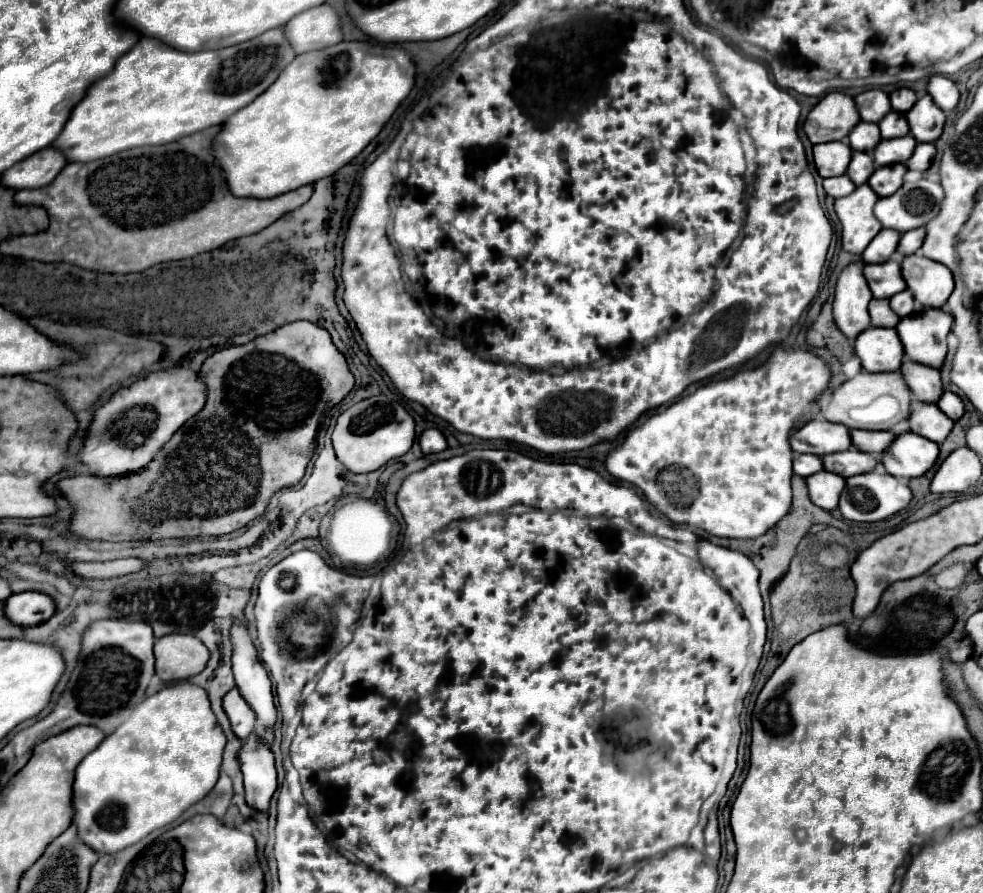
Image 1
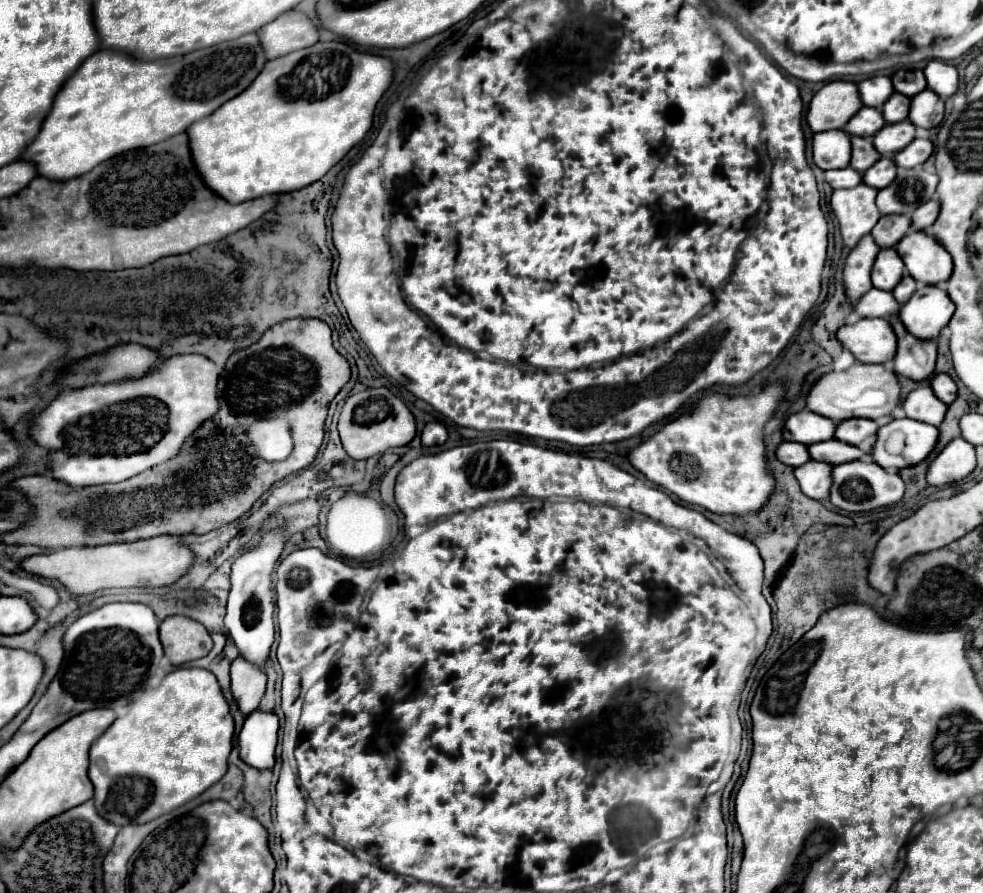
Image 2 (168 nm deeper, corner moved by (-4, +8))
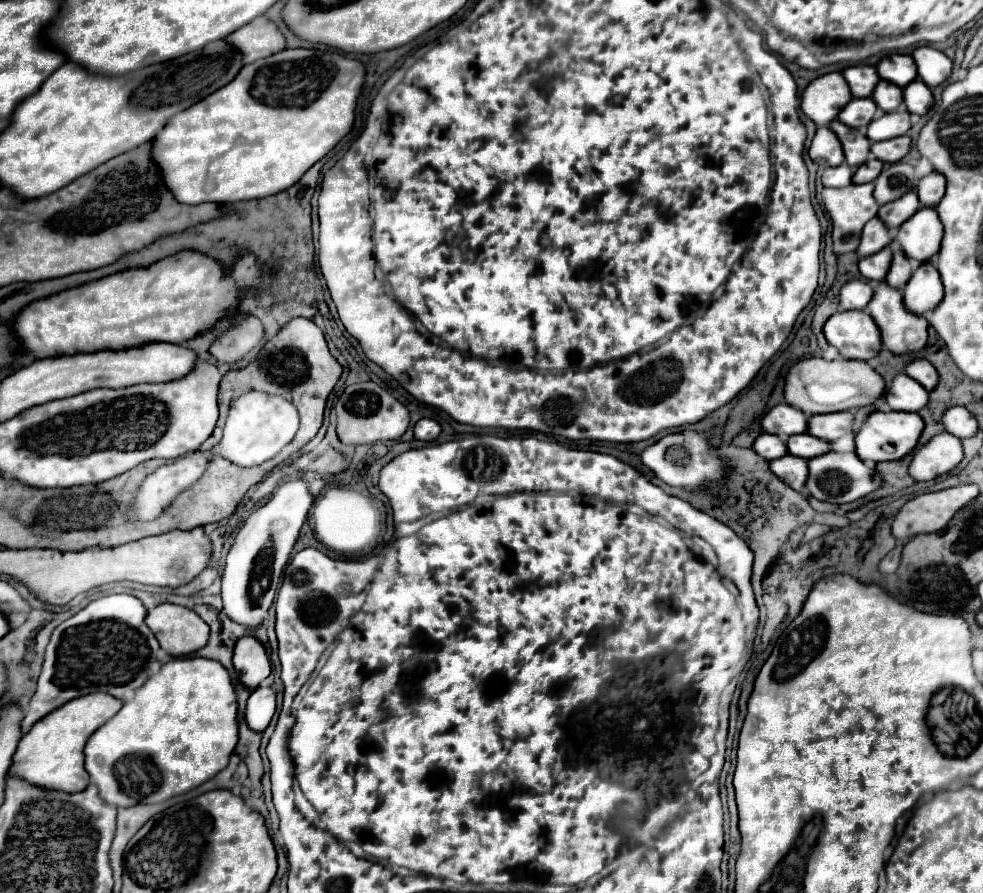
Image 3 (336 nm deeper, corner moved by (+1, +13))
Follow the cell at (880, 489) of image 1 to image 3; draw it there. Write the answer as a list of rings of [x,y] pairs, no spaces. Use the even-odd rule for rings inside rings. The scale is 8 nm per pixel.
[[[827,452],[827,454],[807,460],[807,466],[809,466],[809,476],[805,482],[805,490],[809,496],[813,496],[817,500],[845,504],[845,502],[859,500],[881,486],[881,476],[875,472],[875,468],[867,466],[863,460],[859,460],[855,452],[847,452],[847,454]]]

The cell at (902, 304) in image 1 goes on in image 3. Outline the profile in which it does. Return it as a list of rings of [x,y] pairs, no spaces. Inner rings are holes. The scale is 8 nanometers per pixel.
[[[897,250],[897,252],[893,254],[891,268],[889,268],[887,276],[885,276],[887,284],[893,286],[893,288],[903,288],[903,286],[909,282],[911,274],[913,274],[913,268],[915,268],[915,264],[905,256],[905,252]]]

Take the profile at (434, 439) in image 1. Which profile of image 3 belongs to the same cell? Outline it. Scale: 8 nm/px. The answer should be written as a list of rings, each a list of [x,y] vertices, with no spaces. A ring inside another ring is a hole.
[[[421,418],[413,430],[415,430],[415,438],[423,442],[433,442],[441,434],[441,426],[431,418]]]

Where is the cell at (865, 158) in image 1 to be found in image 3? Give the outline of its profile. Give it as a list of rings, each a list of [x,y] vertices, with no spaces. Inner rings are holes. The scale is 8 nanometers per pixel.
[[[833,120],[829,124],[829,128],[837,134],[837,138],[841,140],[843,144],[843,152],[845,152],[845,162],[853,168],[865,164],[865,160],[869,158],[869,148],[871,148],[871,142],[865,134],[861,134],[859,130],[853,130],[853,128],[847,128],[845,124],[841,124],[839,120]]]

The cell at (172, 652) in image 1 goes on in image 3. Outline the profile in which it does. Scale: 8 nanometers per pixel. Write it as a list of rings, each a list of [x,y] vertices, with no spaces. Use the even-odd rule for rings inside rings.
[[[159,604],[147,612],[145,624],[171,656],[193,654],[209,640],[209,626],[185,606]]]

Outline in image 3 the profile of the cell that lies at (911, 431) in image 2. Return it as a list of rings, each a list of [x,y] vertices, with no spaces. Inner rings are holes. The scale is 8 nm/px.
[[[871,412],[861,424],[861,428],[855,432],[857,456],[861,460],[871,460],[871,462],[899,460],[915,448],[921,436],[921,428],[923,420],[919,414],[913,412]]]

